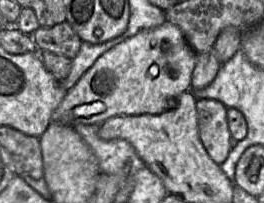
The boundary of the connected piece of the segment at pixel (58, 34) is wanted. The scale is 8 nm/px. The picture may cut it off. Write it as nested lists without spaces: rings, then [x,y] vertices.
[[[66,21],[52,27],[39,27],[32,34],[32,38],[39,55],[41,51],[48,51],[71,60],[82,44],[82,40]]]

